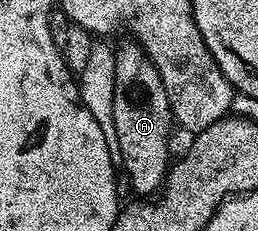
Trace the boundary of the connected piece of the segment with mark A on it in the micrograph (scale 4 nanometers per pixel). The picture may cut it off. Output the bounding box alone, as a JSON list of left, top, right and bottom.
[113,39,174,199]

